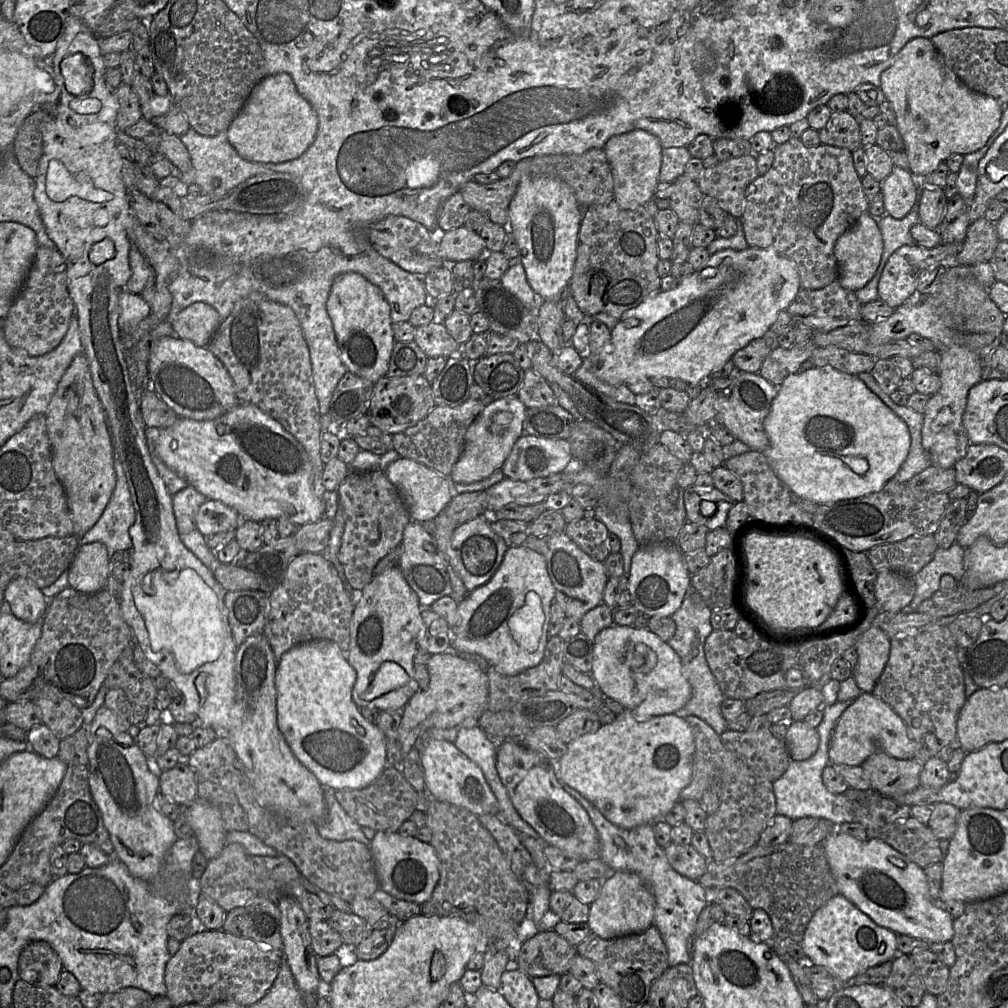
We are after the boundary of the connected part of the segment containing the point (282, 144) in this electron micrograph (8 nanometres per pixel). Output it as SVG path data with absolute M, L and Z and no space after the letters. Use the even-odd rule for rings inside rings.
M287 73L264 77L251 91L227 132L240 157L251 162L282 163L299 158L314 142L318 131L315 110L297 91Z

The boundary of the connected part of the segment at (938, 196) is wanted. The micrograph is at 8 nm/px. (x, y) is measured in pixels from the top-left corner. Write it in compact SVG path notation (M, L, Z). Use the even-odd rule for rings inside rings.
M924 185L919 203L920 223L929 229L939 230L944 223L947 203L944 188Z

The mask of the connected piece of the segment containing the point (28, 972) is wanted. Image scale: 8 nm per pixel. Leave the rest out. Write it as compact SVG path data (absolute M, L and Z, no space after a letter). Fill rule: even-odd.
M41 940L29 942L18 958L19 978L37 987L55 986L63 969L58 954Z

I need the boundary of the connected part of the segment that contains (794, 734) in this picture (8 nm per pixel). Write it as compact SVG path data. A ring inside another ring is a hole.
M792 721L788 724L785 744L791 760L809 759L819 746L818 731L804 721Z

